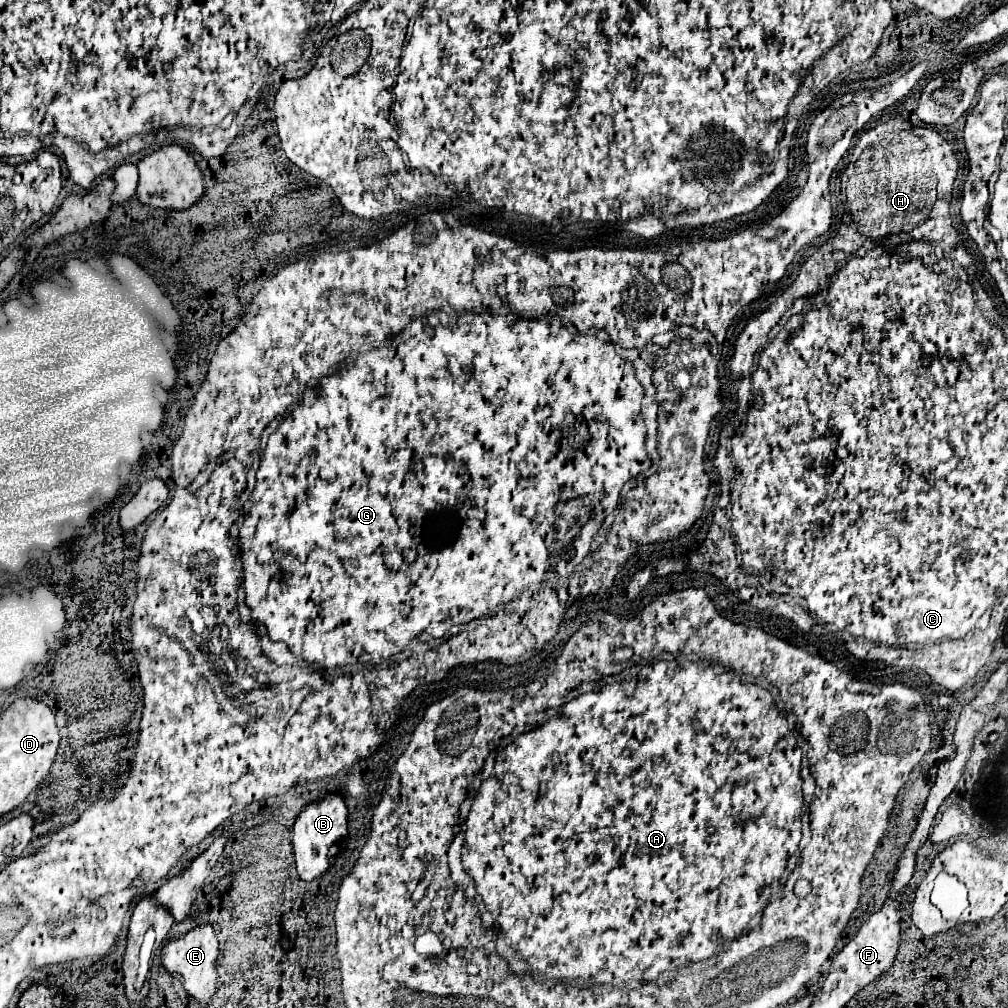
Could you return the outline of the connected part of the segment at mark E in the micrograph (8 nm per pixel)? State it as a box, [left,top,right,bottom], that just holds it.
[161,923,221,1005]

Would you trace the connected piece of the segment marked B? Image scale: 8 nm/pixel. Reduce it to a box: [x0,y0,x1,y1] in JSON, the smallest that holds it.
[293,795,349,881]

